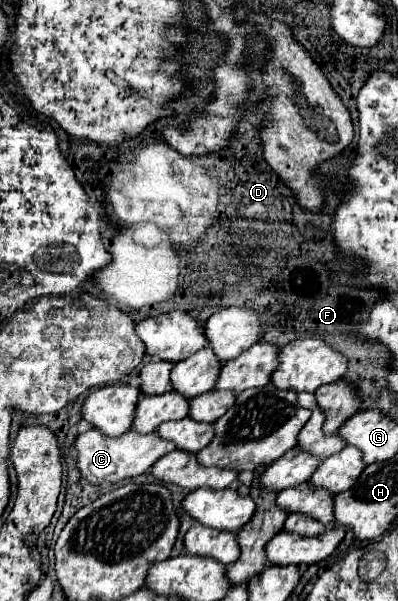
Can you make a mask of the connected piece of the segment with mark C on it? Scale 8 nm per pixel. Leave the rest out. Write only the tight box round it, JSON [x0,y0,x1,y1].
[75,430,175,486]

